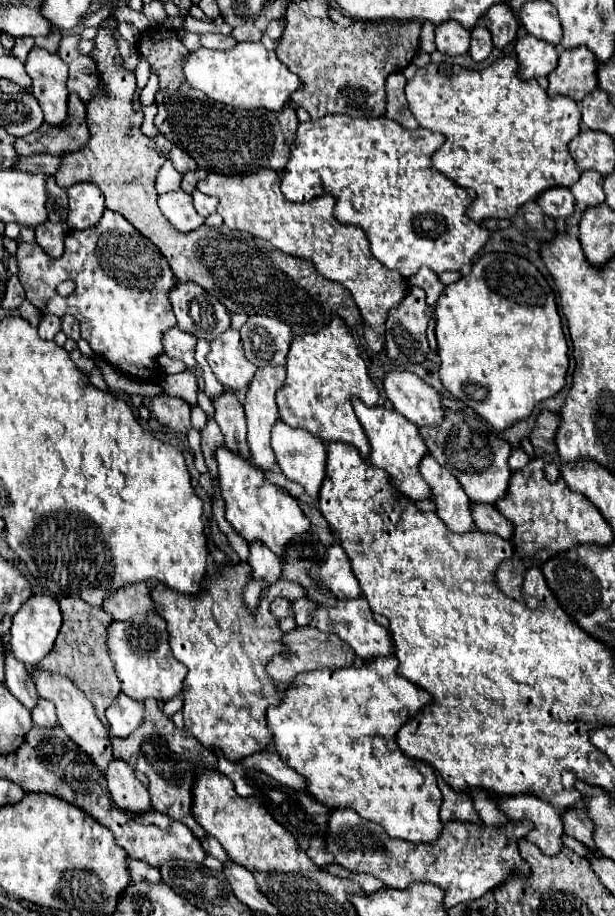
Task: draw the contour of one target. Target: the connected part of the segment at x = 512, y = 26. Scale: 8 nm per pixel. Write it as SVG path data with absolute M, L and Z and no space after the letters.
M503 3L491 7L481 21L491 31L493 45L497 49L503 49L511 41L515 41L519 29L521 29L521 25L519 25L517 17L513 15L513 11L509 9L509 5L503 5Z

